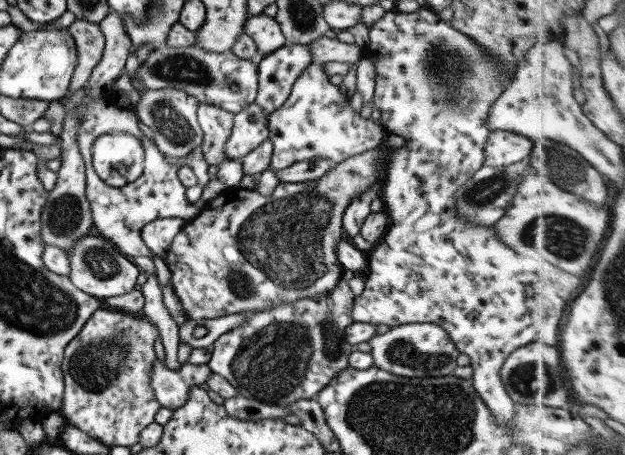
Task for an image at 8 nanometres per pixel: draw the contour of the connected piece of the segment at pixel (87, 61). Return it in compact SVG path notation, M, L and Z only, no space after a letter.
M77 20L69 25L69 34L73 36L77 49L77 65L73 72L68 93L60 100L65 112L67 98L79 89L85 87L93 69L101 61L105 45L105 37L97 23Z

